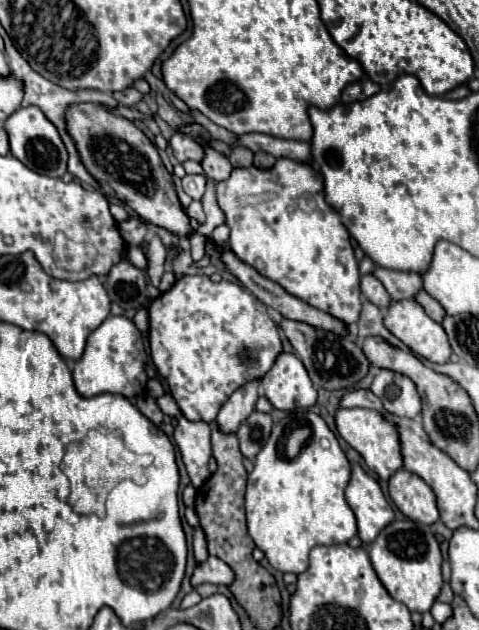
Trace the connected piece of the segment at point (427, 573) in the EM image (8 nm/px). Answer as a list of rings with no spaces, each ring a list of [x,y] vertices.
[[[410,519],[394,521],[370,545],[370,561],[386,591],[410,611],[426,613],[442,589],[442,553],[428,525]]]

